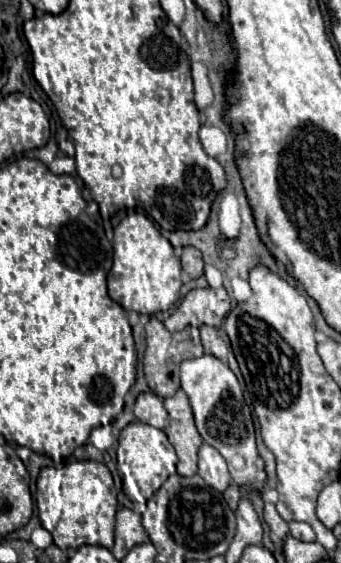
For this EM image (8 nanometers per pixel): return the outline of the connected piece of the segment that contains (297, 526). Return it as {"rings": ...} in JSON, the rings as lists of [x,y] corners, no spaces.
{"rings":[[[297,520],[289,522],[289,532],[291,532],[291,536],[295,536],[297,540],[307,540],[307,542],[315,540],[313,528],[311,528],[309,524],[305,524],[305,522],[297,522]]]}

